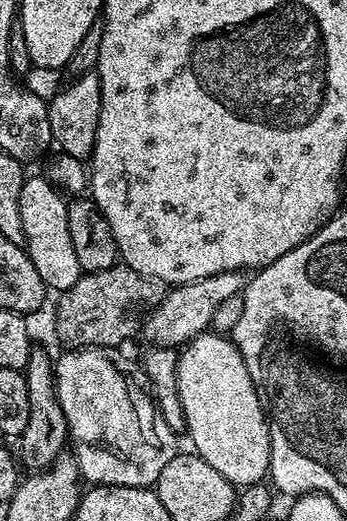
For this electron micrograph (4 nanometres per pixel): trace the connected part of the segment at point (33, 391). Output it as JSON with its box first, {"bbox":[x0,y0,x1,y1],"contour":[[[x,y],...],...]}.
{"bbox":[19,346,70,474],"contour":[[[34,346],[31,350],[31,354],[27,358],[27,366],[23,370],[25,373],[25,381],[27,382],[27,395],[31,402],[31,414],[27,417],[27,430],[23,430],[23,434],[19,438],[19,444],[21,444],[19,464],[20,467],[29,474],[44,472],[58,456],[62,455],[62,452],[66,449],[64,448],[65,440],[67,444],[67,441],[70,439],[69,427],[67,426],[67,420],[63,418],[63,410],[59,406],[57,387],[55,386],[55,378],[53,377],[53,365],[55,360],[52,355],[49,357],[44,350],[44,347]]]}

